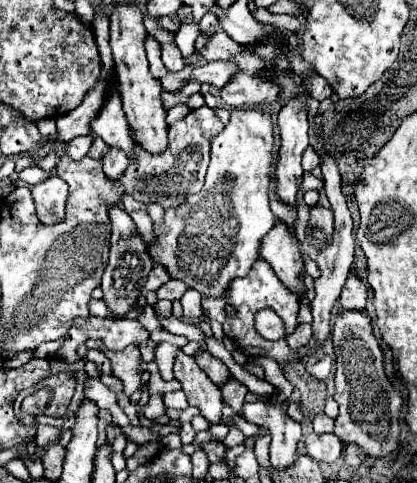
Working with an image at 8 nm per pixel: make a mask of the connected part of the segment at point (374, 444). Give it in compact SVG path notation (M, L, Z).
M339 310L333 322L331 338L337 356L333 398L339 404L339 416L335 420L335 434L343 442L357 444L369 456L387 456L399 444L401 396L383 372L383 352L373 336L371 320L361 310Z

